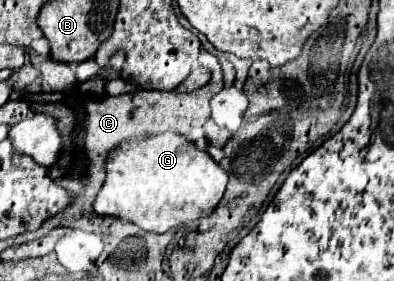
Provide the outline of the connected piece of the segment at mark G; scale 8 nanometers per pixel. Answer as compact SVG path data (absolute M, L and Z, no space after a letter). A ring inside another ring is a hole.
M174 132L160 134L158 138L144 138L144 140L136 138L136 140L124 142L120 148L116 148L110 154L106 162L106 170L108 170L106 182L94 202L96 214L128 220L140 226L142 230L156 232L156 234L162 234L180 224L210 216L220 204L220 200L224 198L226 186L228 186L228 174L224 172L224 168L218 162L214 162L214 158L208 152L198 150L192 142L188 142L184 136Z

